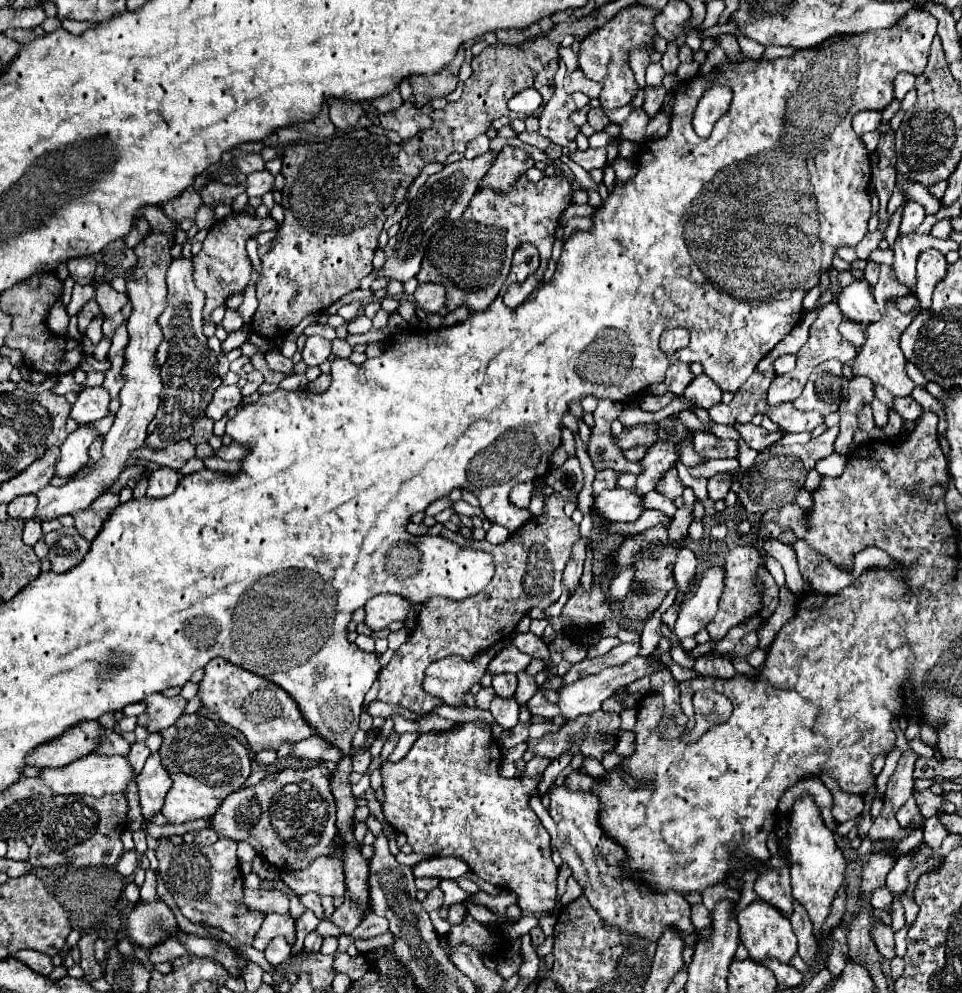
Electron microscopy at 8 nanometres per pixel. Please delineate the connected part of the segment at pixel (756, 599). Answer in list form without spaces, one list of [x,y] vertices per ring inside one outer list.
[[[748,545],[730,549],[724,559],[726,559],[724,561],[724,571],[726,571],[724,573],[724,591],[718,601],[718,613],[706,627],[710,635],[726,635],[730,631],[730,627],[740,625],[746,619],[750,619],[762,607],[762,591],[756,587],[756,579],[758,579],[756,575],[758,575],[758,569],[762,565],[766,565],[766,559],[754,547],[748,547]]]

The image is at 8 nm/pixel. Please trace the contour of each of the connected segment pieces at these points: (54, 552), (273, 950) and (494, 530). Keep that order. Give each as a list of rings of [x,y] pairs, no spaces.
[[[62,527],[58,531],[52,531],[44,537],[44,541],[50,547],[48,559],[54,573],[70,571],[84,559],[90,549],[90,543],[74,527]]]
[[[274,937],[270,941],[270,945],[264,949],[264,957],[272,963],[272,965],[282,965],[288,961],[290,955],[290,945],[286,943],[284,937]]]
[[[492,524],[492,527],[486,532],[485,539],[493,545],[498,545],[504,543],[509,536],[510,532],[506,528]]]

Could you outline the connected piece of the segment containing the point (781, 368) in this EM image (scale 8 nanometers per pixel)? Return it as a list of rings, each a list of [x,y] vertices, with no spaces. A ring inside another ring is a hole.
[[[784,355],[784,357],[776,359],[776,365],[774,367],[776,367],[776,373],[778,375],[784,375],[784,373],[792,371],[794,365],[796,365],[796,355]]]

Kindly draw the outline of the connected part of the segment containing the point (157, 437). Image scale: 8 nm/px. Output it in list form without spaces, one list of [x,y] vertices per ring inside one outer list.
[[[174,259],[166,273],[168,297],[166,309],[158,317],[158,325],[164,333],[164,339],[170,343],[170,355],[160,371],[162,391],[160,391],[160,407],[156,413],[156,429],[144,441],[146,447],[166,449],[172,443],[184,441],[192,435],[192,425],[204,417],[206,407],[212,401],[216,387],[222,383],[218,377],[218,357],[206,345],[206,335],[202,333],[204,319],[202,309],[206,303],[204,293],[200,293],[192,281],[192,261],[190,259]]]

